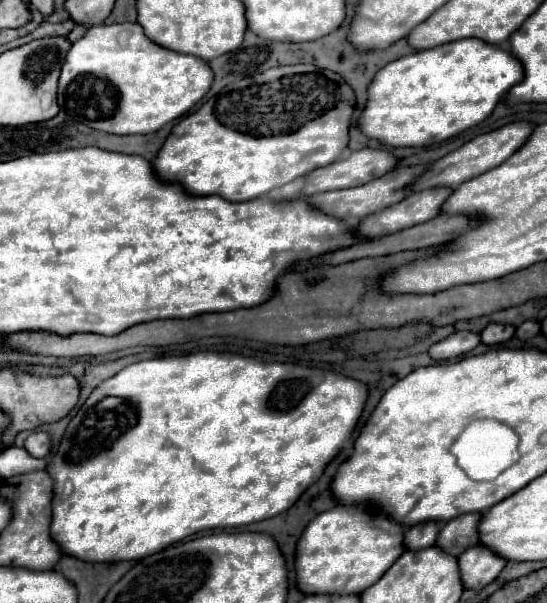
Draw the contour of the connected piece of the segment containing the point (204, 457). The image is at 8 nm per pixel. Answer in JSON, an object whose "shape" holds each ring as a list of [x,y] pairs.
{"shape":[[[195,352],[187,356],[165,356],[131,364],[91,392],[91,396],[81,404],[77,414],[69,420],[55,456],[47,462],[45,470],[47,474],[51,474],[53,480],[51,538],[55,538],[59,546],[63,546],[65,556],[73,556],[83,562],[123,562],[145,558],[147,554],[155,554],[169,544],[175,544],[203,530],[239,528],[273,518],[289,510],[303,494],[303,490],[311,482],[315,482],[323,468],[337,456],[343,442],[351,436],[365,406],[365,400],[365,384],[345,378],[341,374],[319,368],[303,368],[299,364],[261,362],[257,358],[247,358],[241,354]]]}

